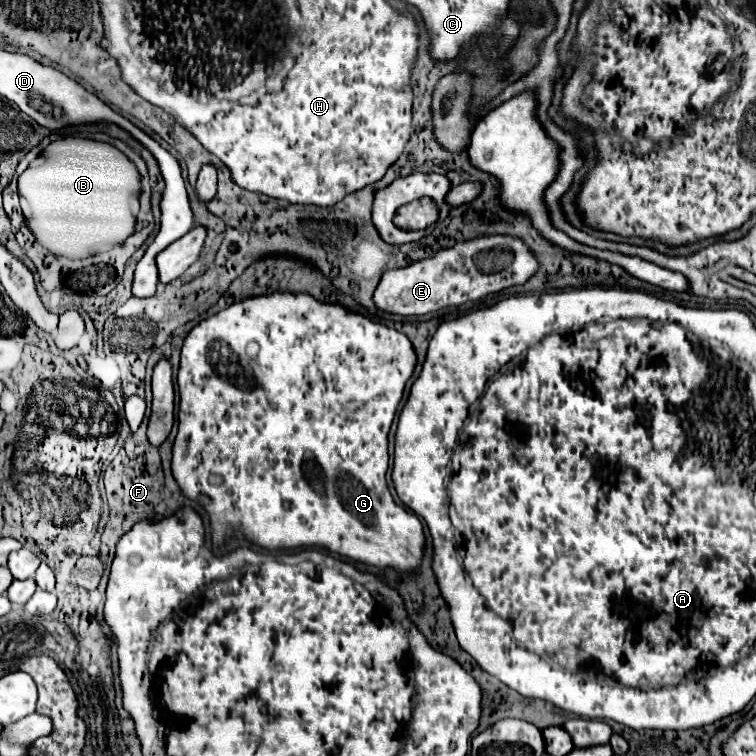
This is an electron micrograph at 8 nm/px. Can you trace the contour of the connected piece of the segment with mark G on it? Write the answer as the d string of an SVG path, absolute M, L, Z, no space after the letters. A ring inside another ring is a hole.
M272 293L272 295L244 299L240 303L232 303L224 311L196 325L184 339L182 357L180 357L180 371L178 371L180 411L178 411L178 435L176 435L174 453L172 453L174 455L172 473L182 493L198 501L202 507L206 507L210 515L214 545L224 545L228 535L240 533L248 541L264 549L294 549L300 545L306 545L306 547L314 545L314 547L326 547L350 561L368 563L378 569L394 567L400 573L416 571L422 561L422 551L424 551L422 523L414 513L408 513L404 507L394 503L386 485L386 471L388 471L388 459L390 459L388 457L388 431L396 415L398 403L402 399L404 385L414 371L414 365L416 365L416 353L404 333L372 323L368 317L354 315L340 305L320 303L314 297L304 295L304 293L300 295ZM250 341L256 341L260 345L256 361L246 355L246 345Z

